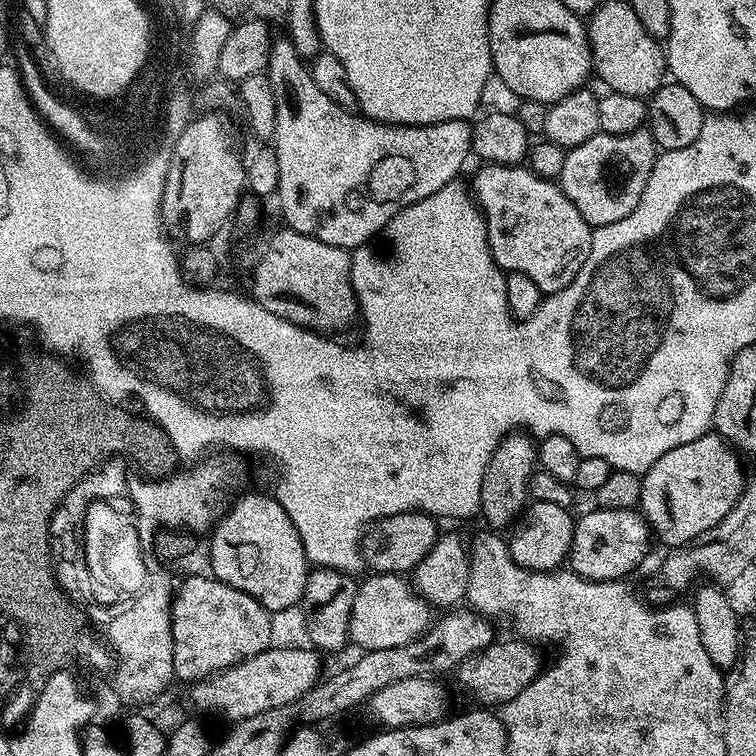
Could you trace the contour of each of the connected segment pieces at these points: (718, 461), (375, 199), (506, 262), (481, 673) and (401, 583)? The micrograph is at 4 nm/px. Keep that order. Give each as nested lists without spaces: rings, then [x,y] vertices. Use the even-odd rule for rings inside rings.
[[[709,434],[694,442],[686,442],[686,446],[674,446],[667,454],[662,454],[650,470],[642,474],[642,494],[640,495],[639,511],[648,523],[651,535],[656,536],[671,550],[699,541],[704,532],[718,526],[743,494],[746,473],[740,465],[741,457],[735,448],[721,436]]]
[[[276,38],[272,42],[272,51],[268,53],[268,67],[266,69],[268,77],[270,78],[270,86],[274,86],[274,102],[278,102],[278,122],[274,126],[274,134],[272,135],[271,143],[274,145],[278,156],[278,184],[276,192],[280,196],[280,208],[284,211],[283,223],[287,227],[294,229],[296,232],[306,234],[310,238],[318,238],[318,242],[326,242],[330,246],[338,246],[339,248],[347,248],[355,250],[361,246],[367,245],[369,242],[375,241],[377,237],[384,231],[384,227],[392,220],[392,217],[400,213],[403,208],[410,206],[414,202],[422,202],[422,198],[430,198],[430,194],[434,194],[438,190],[442,190],[442,186],[453,183],[457,179],[456,176],[464,168],[464,163],[470,160],[472,156],[472,124],[468,120],[451,120],[450,122],[438,122],[437,124],[381,124],[379,120],[370,120],[363,114],[357,114],[355,111],[343,108],[338,102],[334,102],[330,98],[326,98],[326,94],[322,94],[322,90],[318,90],[318,85],[314,83],[314,78],[310,71],[309,65],[305,63],[301,57],[297,56],[294,46],[286,38]]]
[[[485,163],[476,172],[470,183],[470,191],[484,214],[484,225],[488,231],[488,245],[492,257],[504,273],[521,272],[531,278],[541,294],[551,294],[570,286],[574,274],[586,262],[592,249],[592,225],[578,214],[578,206],[566,198],[559,183],[534,174],[527,166]]]
[[[519,638],[512,640],[497,639],[480,652],[468,656],[459,664],[460,684],[476,699],[480,706],[503,706],[513,700],[526,686],[530,686],[542,670],[541,649],[535,643]],[[537,648],[537,649],[536,649]]]
[[[381,572],[369,577],[369,580],[359,581],[348,623],[348,638],[353,645],[356,643],[364,652],[388,650],[406,646],[428,631],[434,620],[433,605],[403,575]]]

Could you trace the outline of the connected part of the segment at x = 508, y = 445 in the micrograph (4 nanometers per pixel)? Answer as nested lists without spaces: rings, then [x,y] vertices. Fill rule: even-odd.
[[[517,430],[510,436],[505,436],[504,441],[494,450],[486,470],[482,474],[482,490],[480,491],[479,515],[489,529],[504,530],[515,525],[518,517],[523,513],[529,503],[528,483],[533,472],[538,468],[538,444],[531,435]]]

